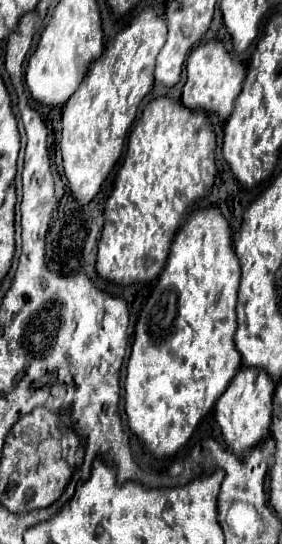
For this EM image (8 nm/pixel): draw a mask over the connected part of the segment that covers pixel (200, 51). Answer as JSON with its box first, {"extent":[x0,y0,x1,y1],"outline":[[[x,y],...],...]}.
{"extent":[181,40,245,118],"outline":[[[221,40],[199,44],[187,58],[187,82],[183,86],[181,102],[193,110],[215,112],[221,118],[229,118],[233,110],[233,102],[241,92],[243,78],[245,78],[245,66],[233,62]]]}

